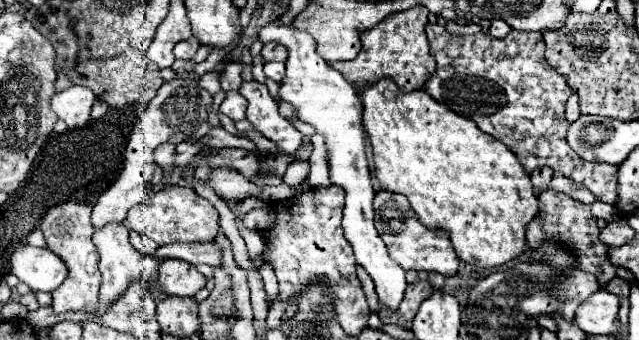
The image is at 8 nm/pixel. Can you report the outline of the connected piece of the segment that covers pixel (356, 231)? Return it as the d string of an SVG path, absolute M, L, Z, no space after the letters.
M270 21L260 29L260 37L280 37L280 45L288 49L286 79L280 85L280 97L282 101L294 107L296 117L300 121L314 125L316 131L326 137L326 149L330 157L330 163L328 163L330 181L334 185L340 185L346 191L346 207L344 207L344 219L342 219L346 239L354 247L356 261L372 277L380 305L384 305L390 311L396 311L404 297L406 277L404 277L404 269L400 269L400 265L396 265L388 257L386 245L374 227L374 209L372 209L374 189L370 183L370 169L364 153L362 99L356 93L356 89L338 71L332 71L328 63L322 61L322 57L316 53L316 41L308 33L298 31L290 25L278 25Z

